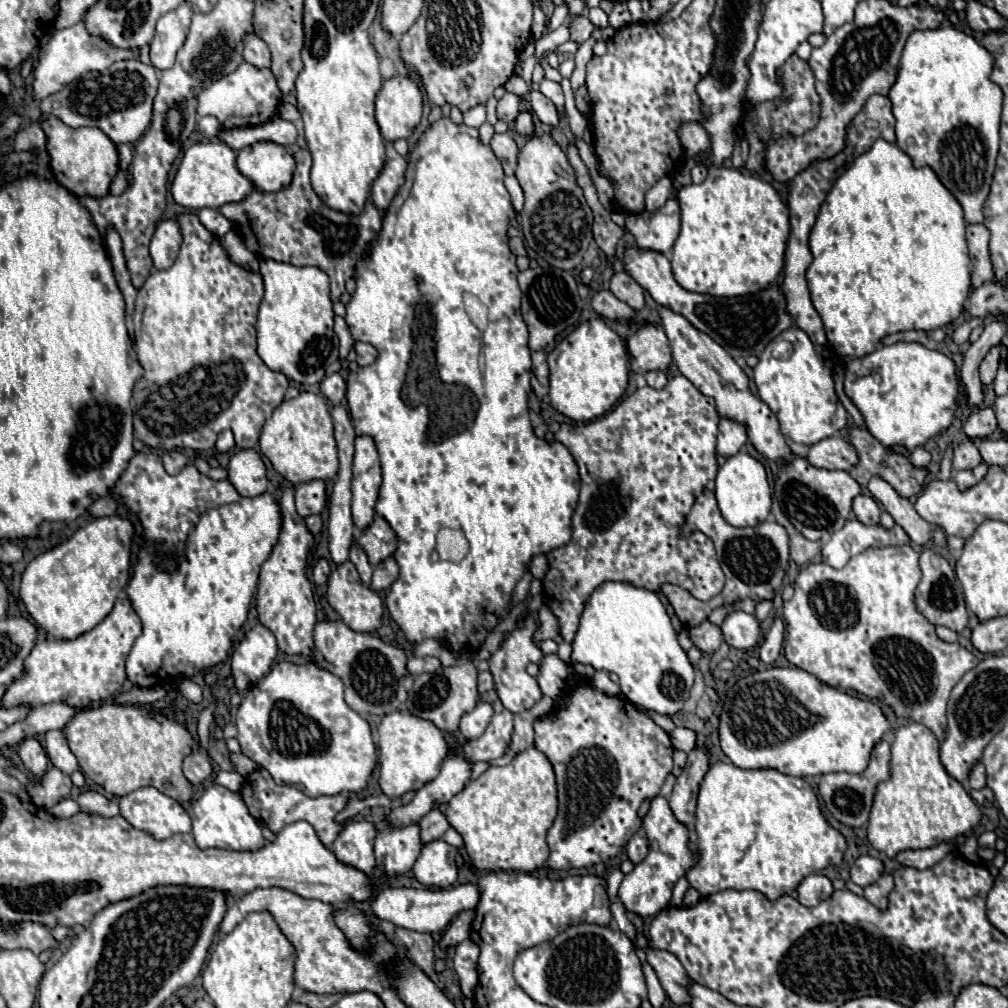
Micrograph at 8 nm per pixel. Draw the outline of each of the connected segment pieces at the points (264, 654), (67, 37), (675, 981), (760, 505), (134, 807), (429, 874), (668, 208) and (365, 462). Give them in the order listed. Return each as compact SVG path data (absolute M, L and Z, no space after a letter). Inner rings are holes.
M262 624L254 626L246 638L232 652L232 670L234 670L234 688L254 686L270 670L278 654L274 634Z
M78 22L76 26L64 28L64 30L52 28L50 32L52 36L48 44L38 50L38 62L34 66L34 86L32 88L34 88L36 98L46 98L62 90L66 84L70 84L70 80L78 80L78 76L86 72L102 72L118 60L130 60L136 56L136 50L114 48L114 44L106 44L106 40L102 40L100 36L90 36L90 32L86 32L86 24L82 22Z
M636 930L634 944L636 944L640 950L644 950L646 962L654 968L654 972L656 972L656 976L658 976L662 988L664 988L666 994L670 996L670 1000L672 1000L676 1006L688 1004L688 1002L690 1002L690 996L688 996L686 988L688 988L690 978L688 978L686 970L682 968L680 960L678 960L674 954L666 952L666 950L650 948L648 938L646 938L640 930Z
M746 452L726 458L716 474L716 500L724 520L732 526L756 526L764 522L772 508L772 494L764 466Z
M140 788L134 790L128 796L120 798L120 814L138 830L148 832L150 836L154 836L156 840L166 840L178 832L190 832L192 830L192 820L186 814L186 810L172 800L170 796L158 792L156 788Z
M432 840L422 846L412 872L424 886L452 886L458 876L456 854L458 850L444 840Z
M668 200L654 214L648 210L640 214L626 214L626 230L634 236L638 248L654 248L654 252L666 254L680 232L678 200Z
M356 438L354 452L354 478L352 478L352 518L358 530L366 530L374 520L374 504L382 486L382 472L376 446L372 438Z

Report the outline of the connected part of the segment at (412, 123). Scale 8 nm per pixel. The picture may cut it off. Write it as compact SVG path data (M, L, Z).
M392 76L376 96L376 122L384 140L408 138L422 118L422 90L408 76Z

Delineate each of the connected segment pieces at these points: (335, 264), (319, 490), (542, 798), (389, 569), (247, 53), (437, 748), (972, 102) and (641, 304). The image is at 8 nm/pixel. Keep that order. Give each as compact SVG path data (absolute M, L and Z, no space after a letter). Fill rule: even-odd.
M298 150L294 180L280 192L254 190L248 198L236 204L224 204L218 208L226 218L236 224L236 232L244 238L246 246L260 258L272 258L294 266L318 266L330 278L332 300L336 302L344 292L344 282L352 278L356 262L368 250L376 232L358 222L358 216L330 210L310 186L312 156L308 150Z
M310 480L296 488L296 512L300 516L320 514L326 506L326 484L324 480Z
M530 746L506 766L490 766L472 780L448 804L450 826L464 838L472 864L480 870L522 870L534 872L544 866L550 854L546 832L558 810L556 780L548 758Z
M386 558L376 566L370 586L378 594L384 594L390 588L390 584L394 584L394 580L398 580L398 564L394 558Z
M254 32L244 36L244 52L242 52L242 56L244 56L246 62L250 62L250 64L254 64L258 68L270 66L270 50L268 50L266 42Z
M394 710L386 714L378 726L378 752L380 752L380 788L386 796L402 796L408 790L422 788L434 780L440 772L442 760L448 756L448 742L444 734L430 724L430 720L418 720L412 712Z
M948 26L936 30L916 30L910 34L896 84L890 90L892 112L896 118L896 144L914 160L914 166L930 166L940 182L956 196L964 208L968 224L982 224L982 204L990 194L990 184L996 168L1000 146L1000 114L1002 114L1002 88L990 80L994 58L968 34Z
M616 272L612 276L612 282L610 282L610 290L612 294L626 302L628 306L632 306L634 310L642 310L646 308L646 300L644 300L644 290L642 286L636 282L636 280L630 280L630 276L626 276L624 272Z

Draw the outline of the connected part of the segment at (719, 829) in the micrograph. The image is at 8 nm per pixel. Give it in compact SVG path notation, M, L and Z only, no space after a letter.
M714 762L700 784L696 818L698 862L686 878L700 896L730 888L738 892L758 890L776 900L782 894L794 892L808 874L838 866L848 850L846 838L826 820L812 786L804 778L780 774L778 770L742 770L734 764Z

